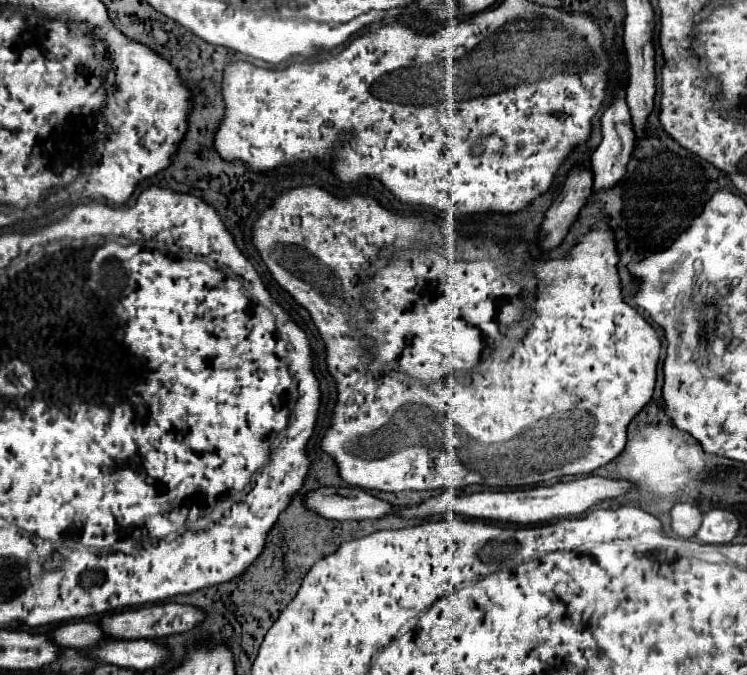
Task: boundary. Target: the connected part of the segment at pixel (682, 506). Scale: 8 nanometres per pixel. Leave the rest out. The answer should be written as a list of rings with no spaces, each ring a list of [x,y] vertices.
[[[676,503],[670,509],[670,525],[672,531],[680,537],[692,537],[700,525],[702,511],[690,503]]]

